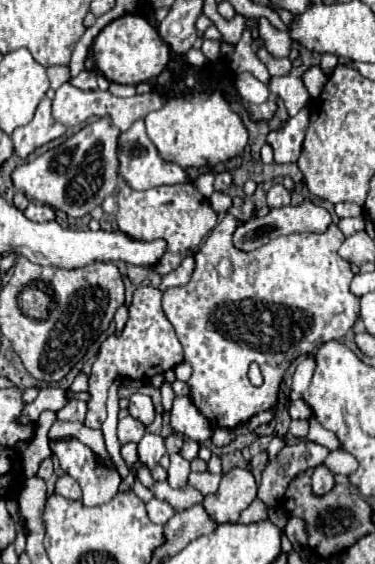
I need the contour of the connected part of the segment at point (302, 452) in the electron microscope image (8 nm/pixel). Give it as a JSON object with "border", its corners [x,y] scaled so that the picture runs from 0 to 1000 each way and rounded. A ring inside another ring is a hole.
{"border":[[[840,784],[765,787],[707,826],[701,851],[691,858],[691,876],[685,879],[712,897],[733,897],[755,883],[771,855],[797,837],[813,837],[819,830],[840,830],[845,823],[856,823],[872,805],[877,805],[877,798],[851,791],[851,787],[840,787]]]}

